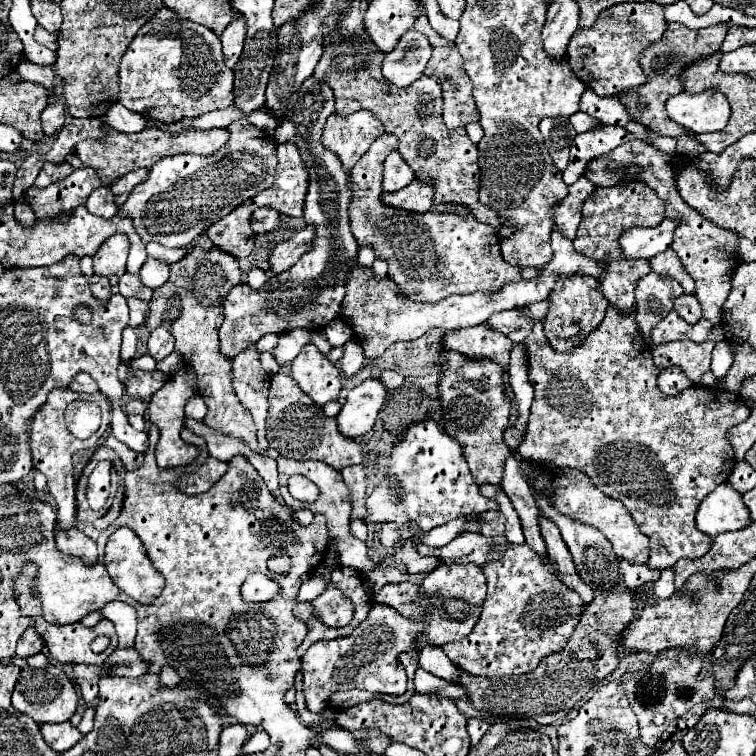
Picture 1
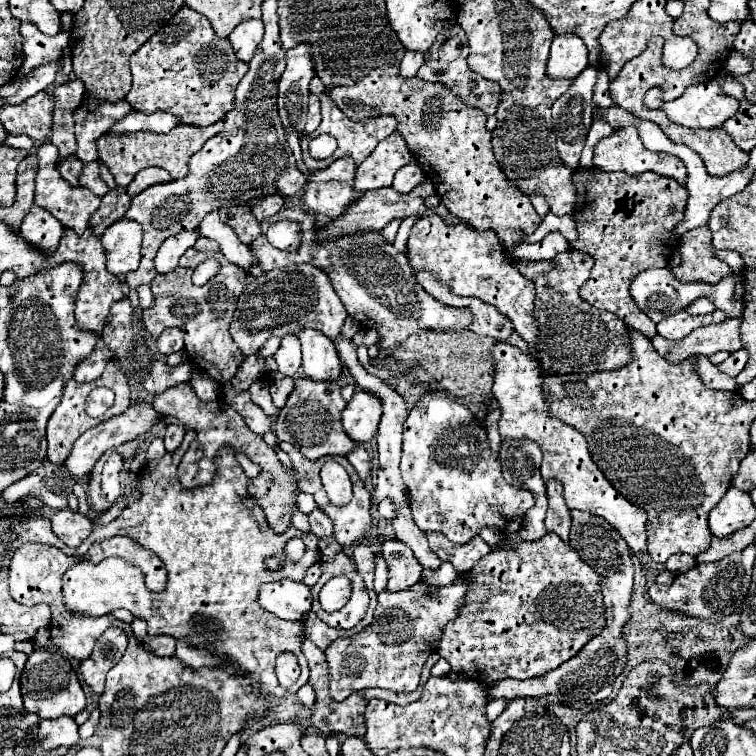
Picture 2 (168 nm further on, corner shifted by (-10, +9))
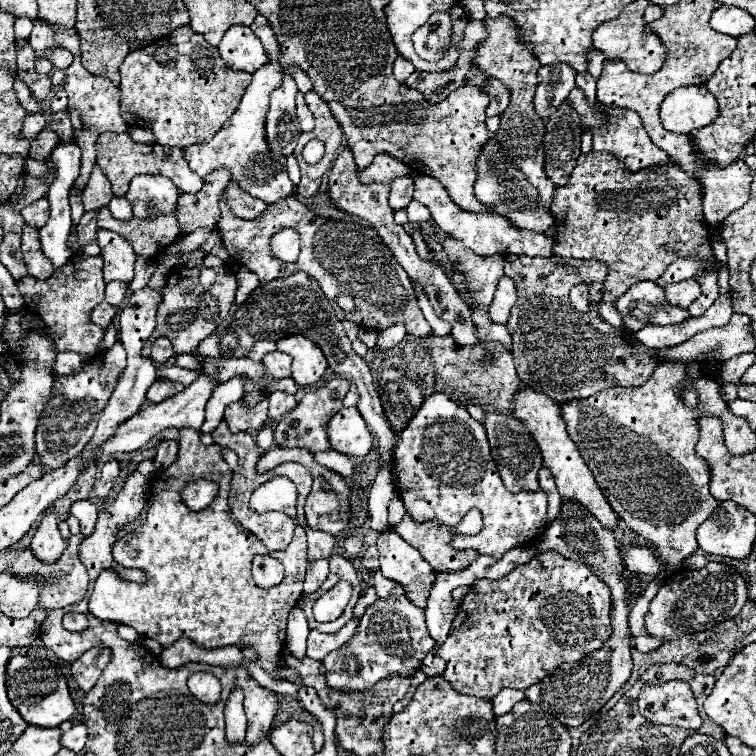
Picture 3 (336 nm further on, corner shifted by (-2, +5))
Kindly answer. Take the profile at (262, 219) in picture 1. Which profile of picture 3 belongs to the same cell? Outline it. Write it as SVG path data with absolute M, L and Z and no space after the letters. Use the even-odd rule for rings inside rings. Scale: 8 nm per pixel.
M229 184L227 190L225 190L225 196L227 196L227 204L231 206L231 210L241 216L241 218L257 218L263 208L267 208L267 204L259 198L251 198L249 192L245 192L243 188L239 188L239 184Z

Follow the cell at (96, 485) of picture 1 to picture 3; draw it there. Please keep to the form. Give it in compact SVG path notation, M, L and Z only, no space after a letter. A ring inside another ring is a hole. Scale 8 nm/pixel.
M107 460L105 464L103 464L103 468L101 468L101 480L115 480L117 476L119 476L119 462L117 460Z

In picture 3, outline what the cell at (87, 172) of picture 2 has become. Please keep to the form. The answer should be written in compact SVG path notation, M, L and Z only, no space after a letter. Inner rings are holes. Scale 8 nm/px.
M99 166L93 168L91 172L91 178L81 194L83 198L83 204L85 204L85 210L97 210L101 206L107 206L113 198L113 192L111 192L111 182L107 180L107 176L101 172Z

